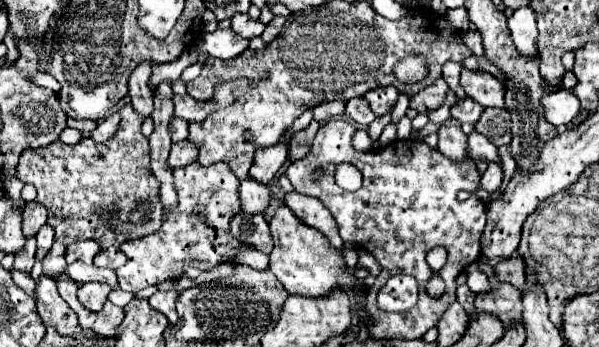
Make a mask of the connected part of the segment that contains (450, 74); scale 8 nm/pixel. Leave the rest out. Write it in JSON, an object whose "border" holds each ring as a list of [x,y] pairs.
{"border":[[[448,61],[448,63],[444,65],[444,69],[442,69],[442,77],[446,79],[446,83],[450,85],[450,89],[452,89],[454,95],[456,95],[456,101],[454,101],[454,103],[466,99],[466,93],[464,93],[464,89],[460,87],[460,71],[462,71],[462,65],[460,65],[460,63],[452,63],[452,61]]]}

